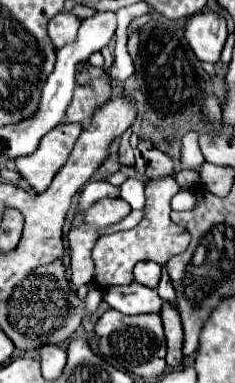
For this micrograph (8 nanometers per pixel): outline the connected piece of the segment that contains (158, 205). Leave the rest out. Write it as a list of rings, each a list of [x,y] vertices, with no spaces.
[[[163,176],[157,180],[147,180],[145,182],[145,210],[143,210],[143,220],[127,230],[127,232],[115,232],[115,234],[105,234],[97,240],[93,248],[93,260],[95,260],[95,282],[103,288],[115,286],[115,284],[129,284],[133,280],[133,266],[141,260],[153,260],[157,264],[165,264],[171,256],[181,254],[189,246],[189,232],[175,222],[171,222],[171,198],[177,194],[181,186],[175,182],[173,176]]]

